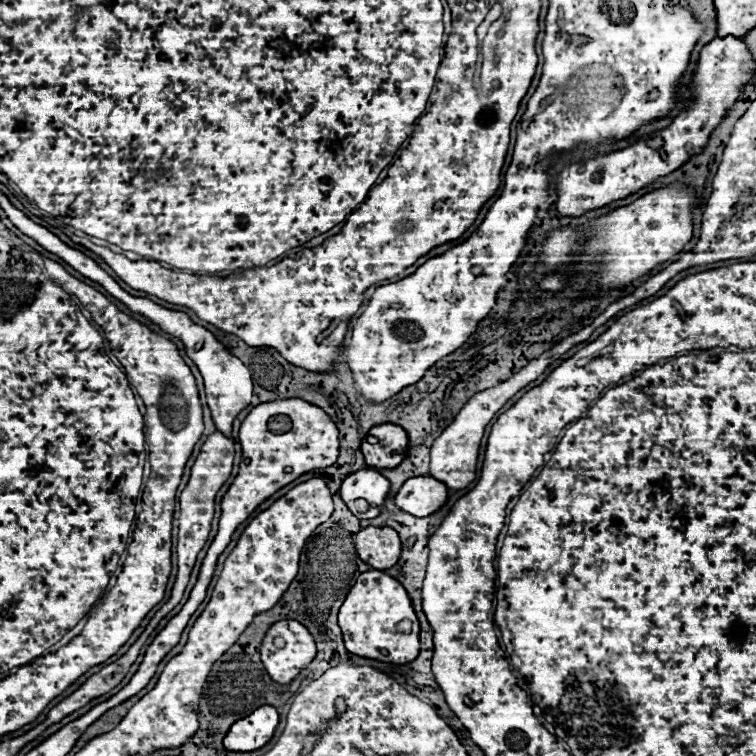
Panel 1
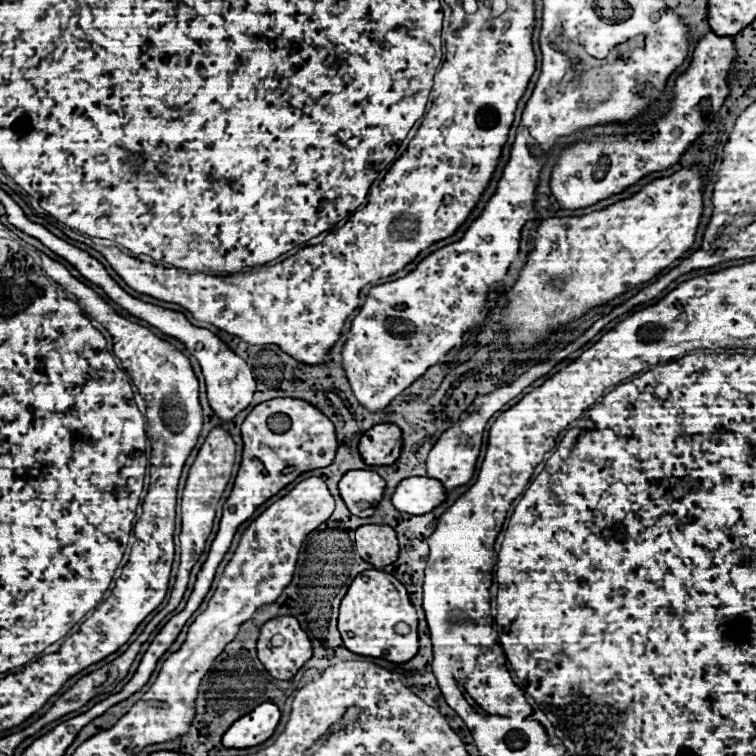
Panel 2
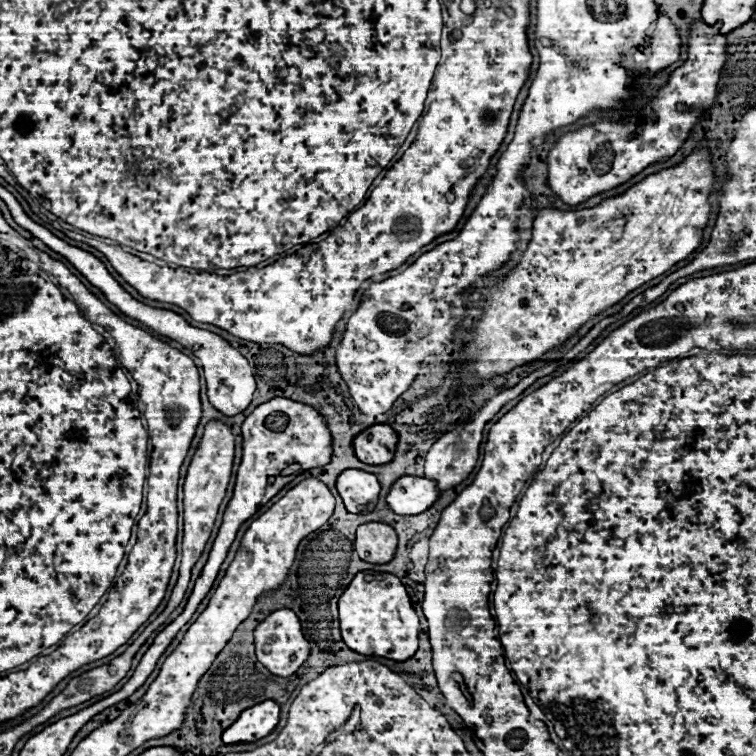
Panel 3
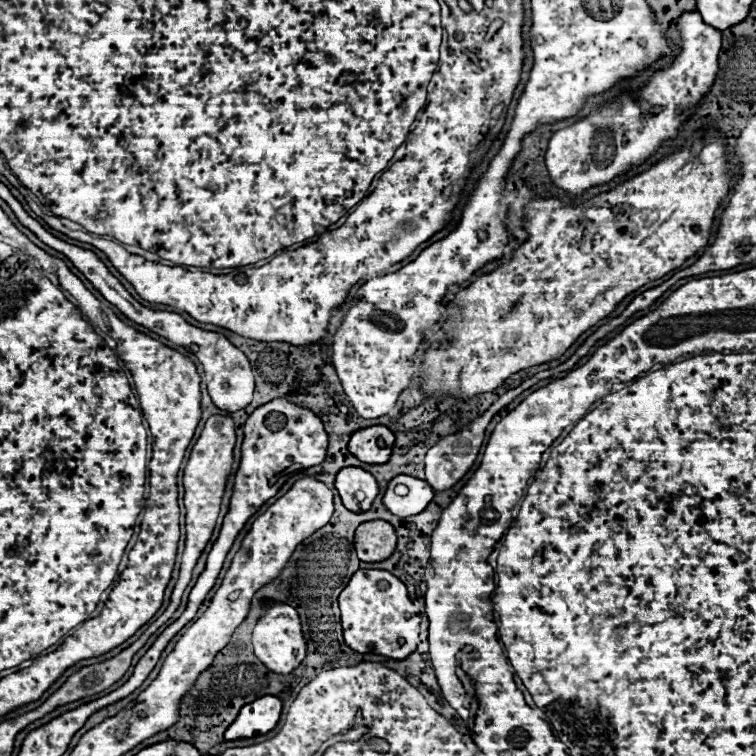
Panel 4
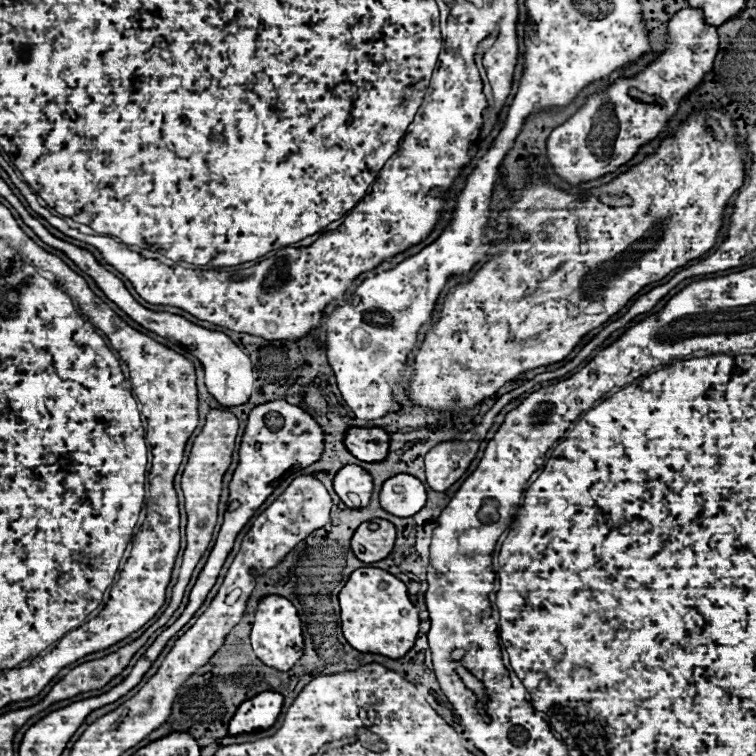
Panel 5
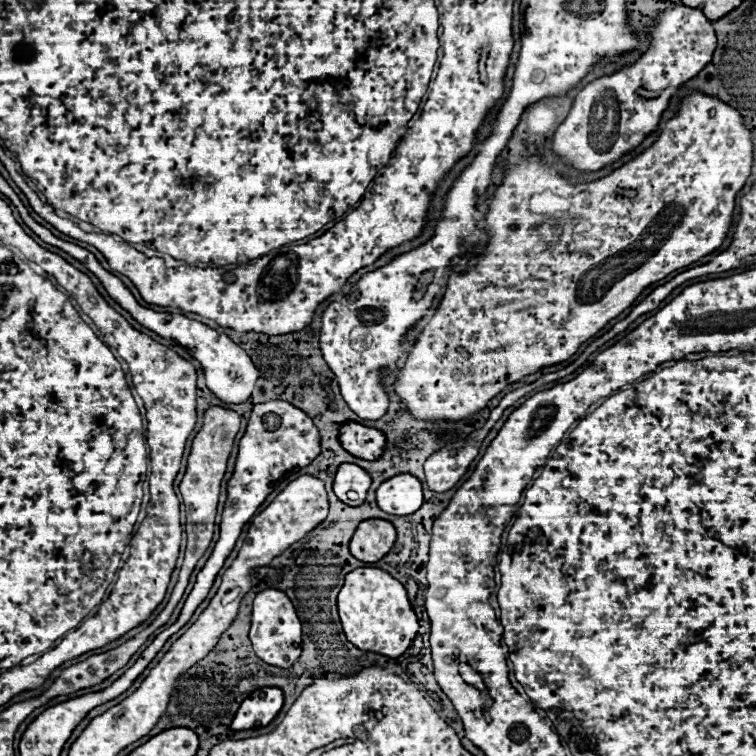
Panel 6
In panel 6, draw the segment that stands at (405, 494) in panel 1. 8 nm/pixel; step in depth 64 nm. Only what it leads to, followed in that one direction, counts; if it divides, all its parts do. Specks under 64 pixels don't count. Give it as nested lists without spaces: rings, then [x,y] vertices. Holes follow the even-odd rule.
[[[398,474],[388,478],[376,490],[378,506],[394,516],[408,516],[414,514],[422,502],[422,482],[412,474]]]

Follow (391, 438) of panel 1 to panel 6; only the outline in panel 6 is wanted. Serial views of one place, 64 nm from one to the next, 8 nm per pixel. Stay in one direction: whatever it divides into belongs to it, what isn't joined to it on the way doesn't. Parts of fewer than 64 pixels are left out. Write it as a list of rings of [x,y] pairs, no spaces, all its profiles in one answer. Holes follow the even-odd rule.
[[[346,422],[340,428],[340,442],[350,454],[362,460],[378,460],[386,448],[386,436],[380,430],[358,422]]]

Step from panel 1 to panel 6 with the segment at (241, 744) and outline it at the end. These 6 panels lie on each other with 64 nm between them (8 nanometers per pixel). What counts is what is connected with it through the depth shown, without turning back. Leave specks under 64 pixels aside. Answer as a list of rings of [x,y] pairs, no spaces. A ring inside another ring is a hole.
[[[280,688],[256,690],[242,702],[230,728],[238,732],[238,730],[250,730],[254,726],[268,726],[280,712],[282,704],[284,704],[284,696]]]

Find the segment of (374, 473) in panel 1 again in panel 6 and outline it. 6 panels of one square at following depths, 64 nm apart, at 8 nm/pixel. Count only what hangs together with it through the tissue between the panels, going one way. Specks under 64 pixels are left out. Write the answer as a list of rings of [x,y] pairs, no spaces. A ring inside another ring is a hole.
[[[342,464],[334,478],[334,494],[348,506],[360,506],[366,500],[366,492],[372,484],[372,478],[366,470],[356,464]],[[352,492],[352,500],[350,498]]]

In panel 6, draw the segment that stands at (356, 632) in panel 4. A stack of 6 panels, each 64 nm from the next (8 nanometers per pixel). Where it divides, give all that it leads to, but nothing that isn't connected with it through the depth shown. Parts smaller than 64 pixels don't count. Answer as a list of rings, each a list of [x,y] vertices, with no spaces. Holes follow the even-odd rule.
[[[380,568],[352,570],[338,594],[338,608],[346,638],[366,652],[398,658],[412,646],[418,634],[418,618],[408,602],[406,588]]]

